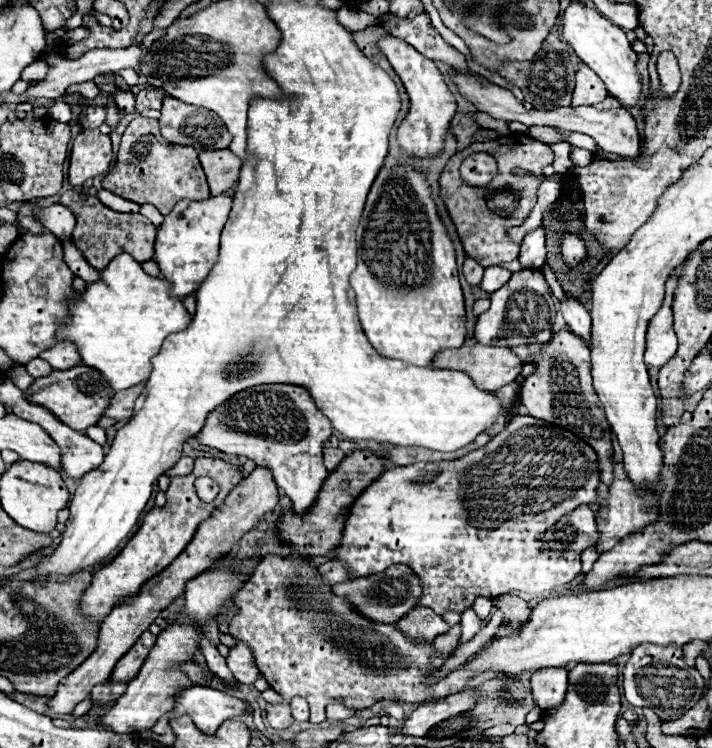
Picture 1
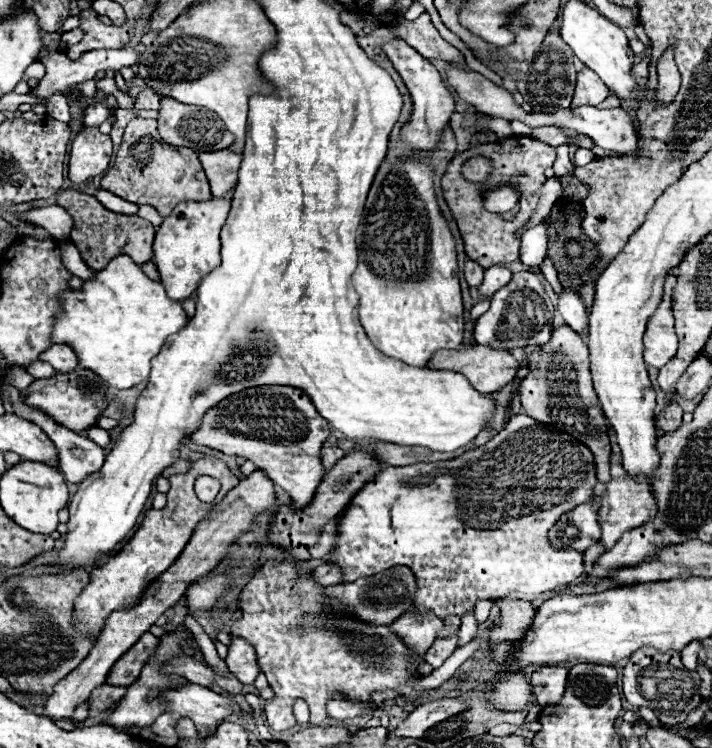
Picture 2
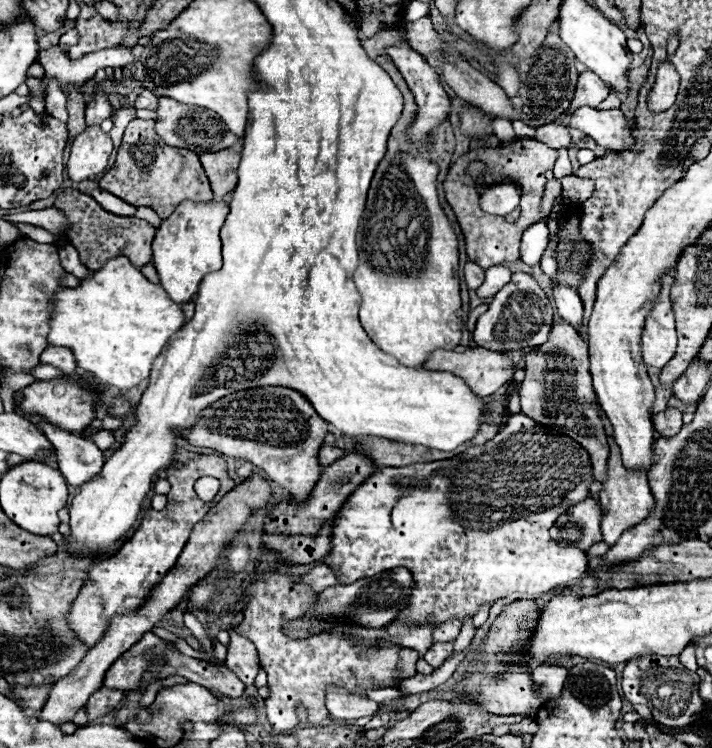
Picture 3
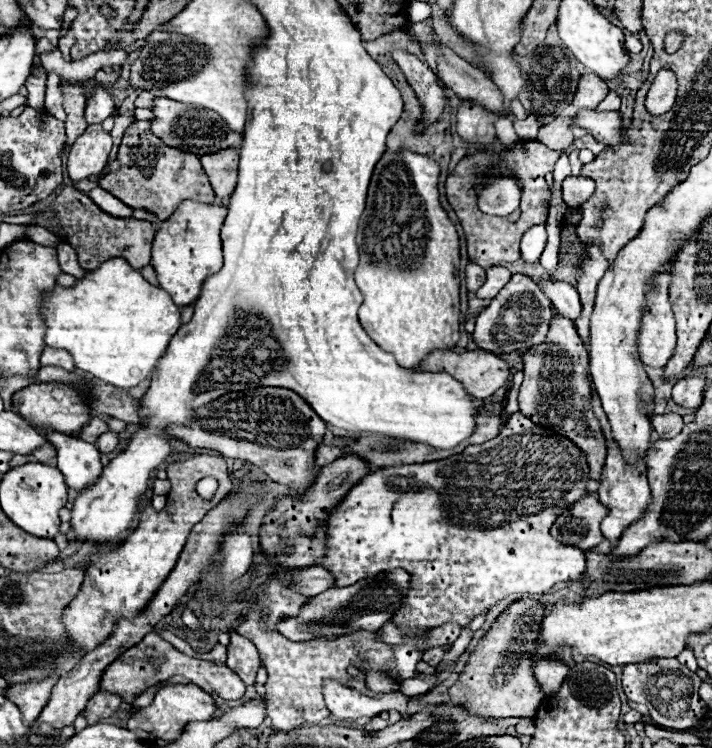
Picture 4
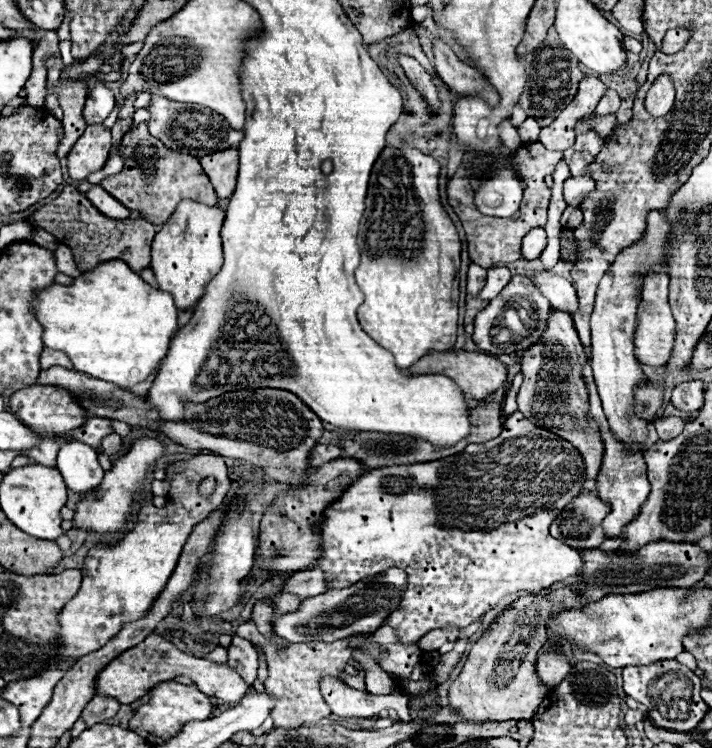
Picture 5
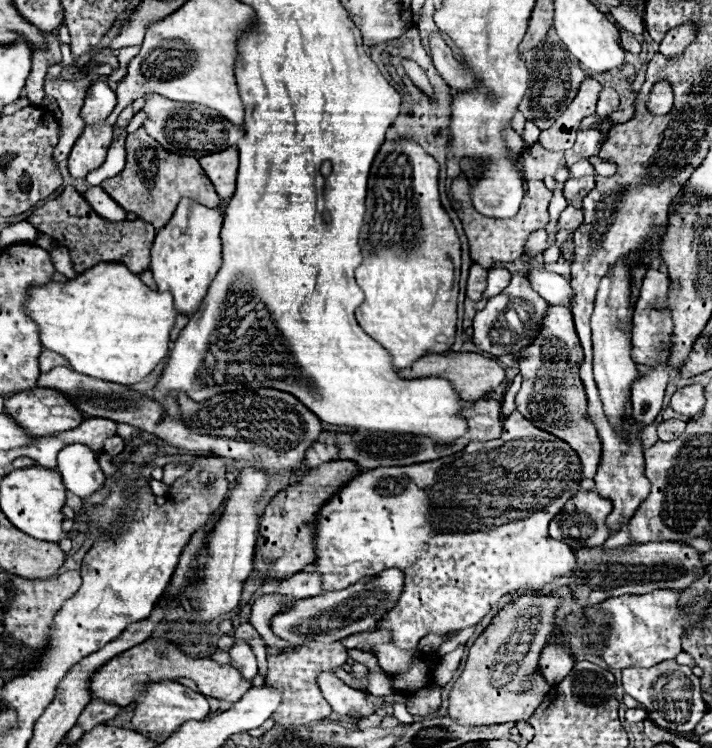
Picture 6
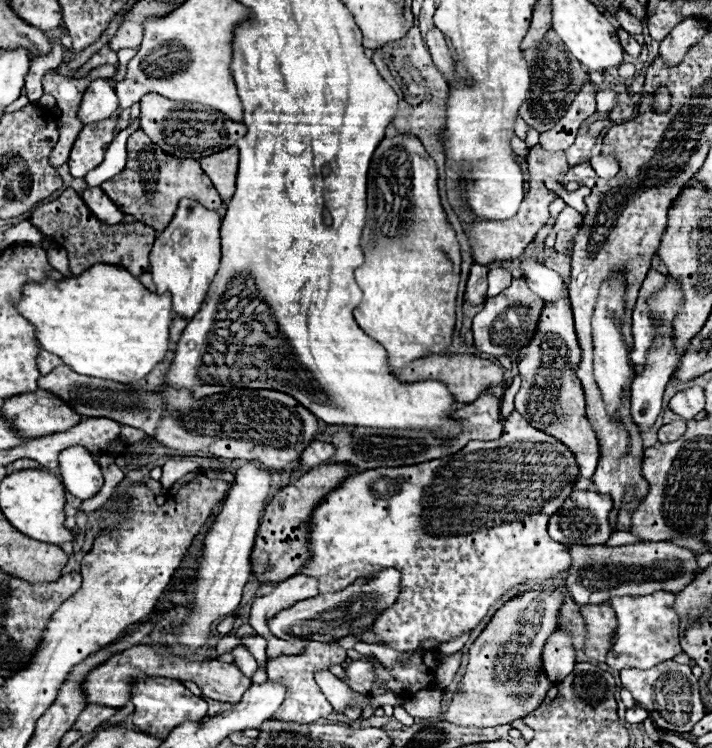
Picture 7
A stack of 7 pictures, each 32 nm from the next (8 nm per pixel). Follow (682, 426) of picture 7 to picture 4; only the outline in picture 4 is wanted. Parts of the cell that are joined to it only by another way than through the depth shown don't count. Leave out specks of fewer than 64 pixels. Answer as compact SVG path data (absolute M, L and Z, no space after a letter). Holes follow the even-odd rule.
M662 414L662 416L652 416L652 426L660 434L662 440L668 440L672 436L678 436L682 432L682 416L678 414Z

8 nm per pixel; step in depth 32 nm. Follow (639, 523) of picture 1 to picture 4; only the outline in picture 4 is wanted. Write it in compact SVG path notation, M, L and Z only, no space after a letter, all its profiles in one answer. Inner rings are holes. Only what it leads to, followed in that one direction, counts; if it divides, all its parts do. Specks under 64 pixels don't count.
M592 384L592 412L594 412L594 416L598 418L598 422L602 426L602 434L606 438L606 446L608 446L608 454L606 454L606 462L604 462L604 468L602 468L598 496L600 496L600 502L604 506L608 506L608 510L610 510L608 516L602 520L602 532L604 532L604 538L612 542L612 540L618 540L622 536L622 532L644 514L644 508L650 502L650 486L648 486L646 478L626 478L624 458L622 458L622 452L620 452L620 444L616 444L616 440L612 438L610 424L608 424L604 412L602 412L600 398L596 396L594 384Z

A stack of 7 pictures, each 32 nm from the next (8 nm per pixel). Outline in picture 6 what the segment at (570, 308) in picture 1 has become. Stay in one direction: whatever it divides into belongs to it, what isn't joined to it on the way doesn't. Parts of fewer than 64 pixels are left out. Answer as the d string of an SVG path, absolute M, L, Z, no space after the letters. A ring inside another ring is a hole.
M528 268L526 276L532 284L532 288L548 300L548 304L564 304L572 308L572 288L566 278L562 278L556 272L550 272L546 268Z

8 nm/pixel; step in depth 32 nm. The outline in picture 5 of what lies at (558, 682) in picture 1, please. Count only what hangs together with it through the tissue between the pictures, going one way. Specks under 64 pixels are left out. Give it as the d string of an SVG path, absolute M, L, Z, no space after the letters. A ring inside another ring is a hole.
M546 650L538 656L536 672L542 678L542 682L548 686L548 690L554 690L560 680L570 672L570 660L560 650Z

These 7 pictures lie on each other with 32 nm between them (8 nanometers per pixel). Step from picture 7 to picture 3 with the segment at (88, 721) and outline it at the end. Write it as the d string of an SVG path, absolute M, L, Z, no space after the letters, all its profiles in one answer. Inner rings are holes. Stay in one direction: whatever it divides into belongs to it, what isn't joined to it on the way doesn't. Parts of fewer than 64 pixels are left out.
M100 688L100 690L96 690L96 692L90 696L88 704L86 704L88 720L94 722L96 718L110 714L112 710L116 710L116 708L120 706L122 698L124 698L124 694L118 692L118 690L108 690L108 688Z

